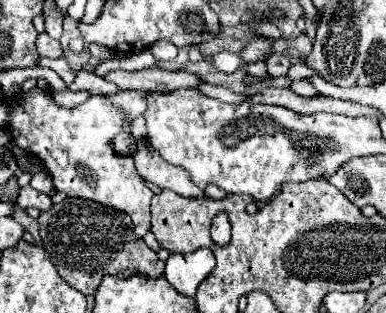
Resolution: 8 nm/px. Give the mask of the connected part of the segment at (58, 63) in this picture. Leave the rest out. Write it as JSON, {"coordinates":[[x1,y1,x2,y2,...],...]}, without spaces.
{"coordinates":[[40,58,40,60,38,60,38,66,54,70,66,84,72,84,72,82,74,82,74,72,72,72,72,68,70,68,70,64,68,64,66,58,56,58,56,60]]}

